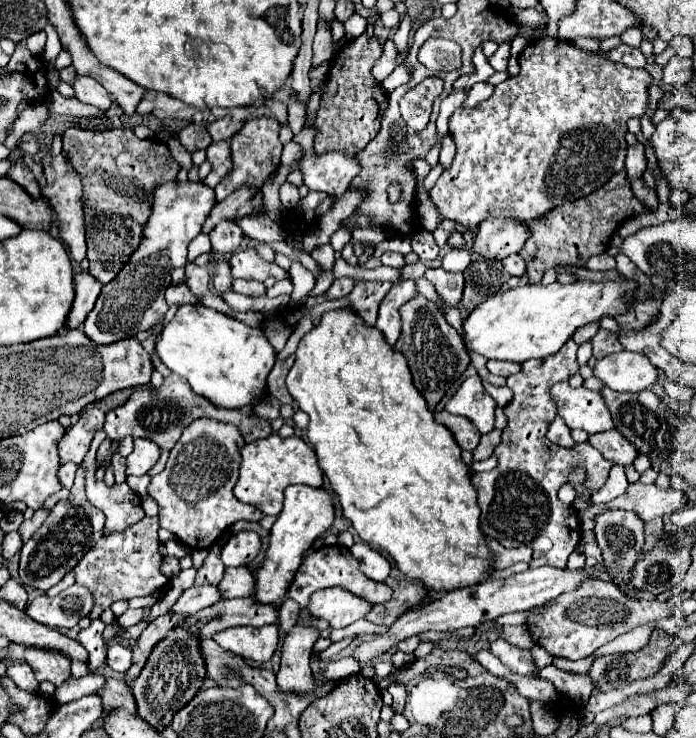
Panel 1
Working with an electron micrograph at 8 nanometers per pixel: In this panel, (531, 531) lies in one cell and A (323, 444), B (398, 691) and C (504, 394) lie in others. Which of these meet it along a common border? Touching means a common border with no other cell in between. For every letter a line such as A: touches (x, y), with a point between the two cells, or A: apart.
A: touches (477, 504)
B: apart
C: touches (512, 395)

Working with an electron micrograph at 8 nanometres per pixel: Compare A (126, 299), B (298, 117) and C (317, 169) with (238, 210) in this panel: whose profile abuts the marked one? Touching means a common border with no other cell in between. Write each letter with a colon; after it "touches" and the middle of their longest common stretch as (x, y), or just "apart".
A: touches (207, 217)
B: apart
C: apart

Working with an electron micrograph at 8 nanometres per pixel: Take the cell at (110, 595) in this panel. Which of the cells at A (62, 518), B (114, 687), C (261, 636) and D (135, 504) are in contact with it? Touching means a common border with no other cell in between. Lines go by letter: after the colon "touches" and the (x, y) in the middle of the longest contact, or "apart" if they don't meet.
A: touches (87, 551)
B: apart
C: apart
D: touches (126, 528)

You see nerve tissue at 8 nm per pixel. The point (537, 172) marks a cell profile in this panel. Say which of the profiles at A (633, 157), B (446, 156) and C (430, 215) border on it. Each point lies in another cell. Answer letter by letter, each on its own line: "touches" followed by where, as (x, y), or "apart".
A: touches (625, 157)
B: touches (455, 149)
C: touches (435, 206)

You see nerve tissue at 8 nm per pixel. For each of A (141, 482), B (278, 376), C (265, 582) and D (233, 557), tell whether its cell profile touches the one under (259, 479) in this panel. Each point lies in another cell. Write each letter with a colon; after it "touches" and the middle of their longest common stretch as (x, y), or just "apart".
A: apart
B: apart
C: touches (292, 484)
D: apart

